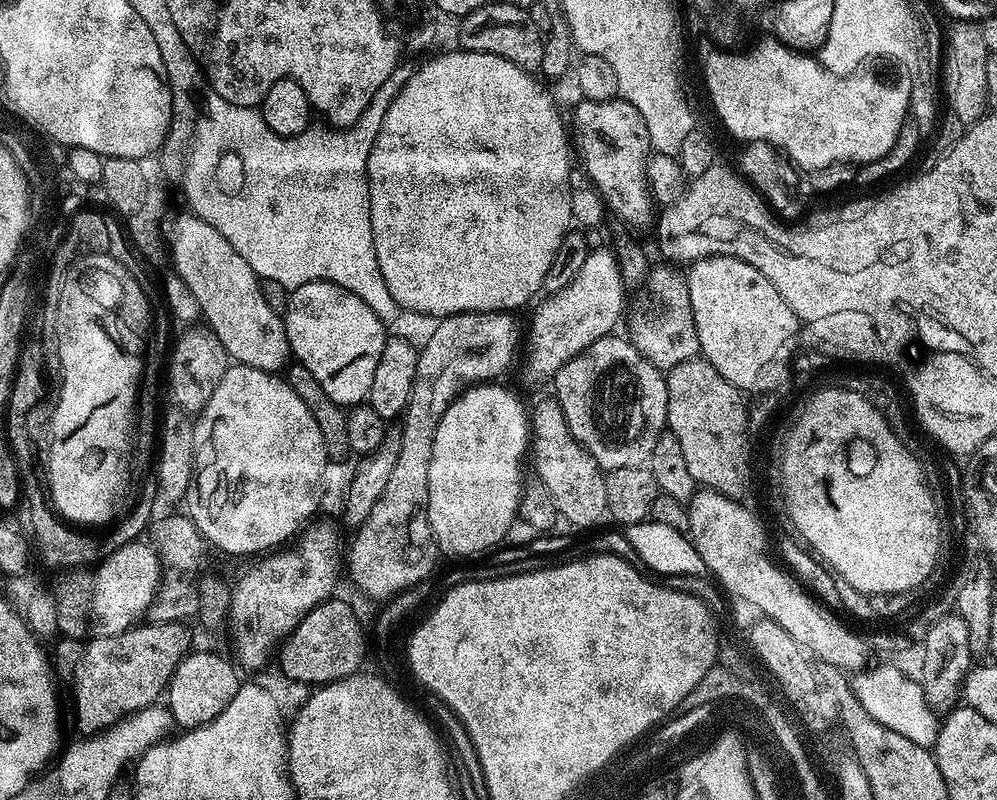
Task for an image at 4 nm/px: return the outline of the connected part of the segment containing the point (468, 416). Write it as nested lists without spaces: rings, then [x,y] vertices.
[[[485,382],[475,385],[467,392],[461,392],[456,401],[442,414],[438,422],[438,430],[434,434],[434,446],[430,458],[430,478],[428,479],[428,521],[432,527],[432,539],[435,540],[437,549],[441,553],[449,552],[452,556],[472,556],[475,552],[484,552],[492,548],[508,532],[512,519],[517,519],[520,510],[522,483],[520,484],[520,463],[530,448],[530,416],[526,411],[526,404],[519,400],[512,392],[507,392],[500,382]]]

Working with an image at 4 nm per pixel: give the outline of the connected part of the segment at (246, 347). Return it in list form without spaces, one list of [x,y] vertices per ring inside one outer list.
[[[191,214],[178,217],[172,228],[172,240],[170,236],[170,260],[171,256],[172,264],[176,267],[173,268],[175,275],[186,282],[186,286],[198,300],[203,323],[211,328],[235,363],[273,374],[283,373],[289,367],[292,347],[286,338],[281,313],[275,312],[266,298],[262,298],[261,279],[254,270],[250,270],[250,262],[246,262],[246,258],[242,258],[242,254],[238,254],[238,250],[234,250],[234,246],[230,246],[230,242],[226,242],[226,238],[218,234],[218,230],[214,230],[214,226]]]

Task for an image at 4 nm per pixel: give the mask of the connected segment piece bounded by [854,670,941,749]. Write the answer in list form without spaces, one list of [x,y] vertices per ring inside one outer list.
[[[866,670],[861,671],[854,680],[856,700],[862,710],[866,710],[866,714],[870,714],[874,722],[882,722],[886,730],[894,730],[902,734],[902,738],[910,738],[910,742],[918,742],[918,746],[931,749],[940,732],[941,721],[926,702],[923,683],[919,679],[911,678],[907,671],[900,678],[866,678]]]

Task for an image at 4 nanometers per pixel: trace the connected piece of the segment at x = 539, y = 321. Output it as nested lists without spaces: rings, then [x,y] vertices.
[[[607,247],[589,251],[586,262],[582,262],[582,270],[574,274],[574,278],[562,290],[545,295],[545,300],[532,312],[532,321],[528,324],[528,357],[524,360],[524,372],[532,380],[551,381],[556,372],[566,362],[570,362],[580,352],[585,352],[594,342],[609,335],[616,324],[616,315],[626,308],[626,291],[616,277],[618,261]]]

